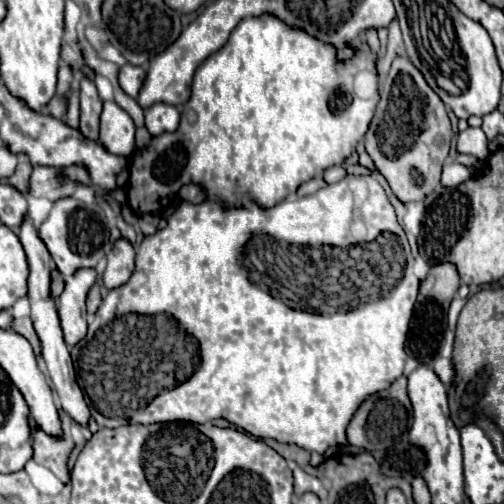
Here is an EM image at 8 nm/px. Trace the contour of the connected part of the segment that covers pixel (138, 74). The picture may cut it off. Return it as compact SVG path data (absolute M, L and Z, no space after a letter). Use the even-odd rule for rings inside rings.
M132 64L120 66L120 72L118 72L118 84L120 84L120 88L122 88L128 96L132 96L132 98L138 96L144 78L146 78L146 70L144 70L144 68L132 66Z

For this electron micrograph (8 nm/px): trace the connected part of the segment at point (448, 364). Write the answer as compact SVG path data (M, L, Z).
M436 358L434 362L434 372L438 374L438 378L442 380L442 384L446 388L452 386L452 380L456 376L456 372L452 372L452 358Z

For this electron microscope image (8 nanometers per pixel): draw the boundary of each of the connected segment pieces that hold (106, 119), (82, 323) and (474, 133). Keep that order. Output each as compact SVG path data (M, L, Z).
M104 102L98 142L116 156L130 156L136 148L132 118L116 102Z
M80 268L66 280L64 292L58 296L56 306L68 346L74 346L86 336L86 294L94 282L96 270Z
M466 128L464 132L460 132L458 142L456 142L456 152L458 154L470 154L480 162L488 160L488 156L490 156L488 138L482 132L482 128Z

